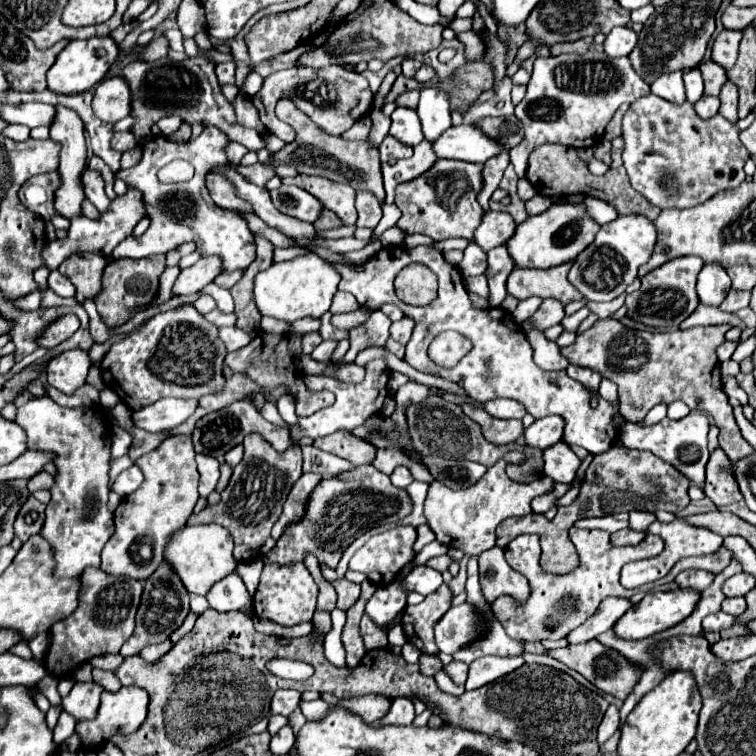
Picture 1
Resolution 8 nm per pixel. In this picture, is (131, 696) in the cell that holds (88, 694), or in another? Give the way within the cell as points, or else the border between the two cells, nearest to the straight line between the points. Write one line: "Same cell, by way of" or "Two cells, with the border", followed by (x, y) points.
Two cells, with the border (77, 722), (79, 722), (81, 719), (91, 720), (95, 718), (95, 715), (97, 714), (100, 705), (100, 696), (103, 694), (104, 690)

